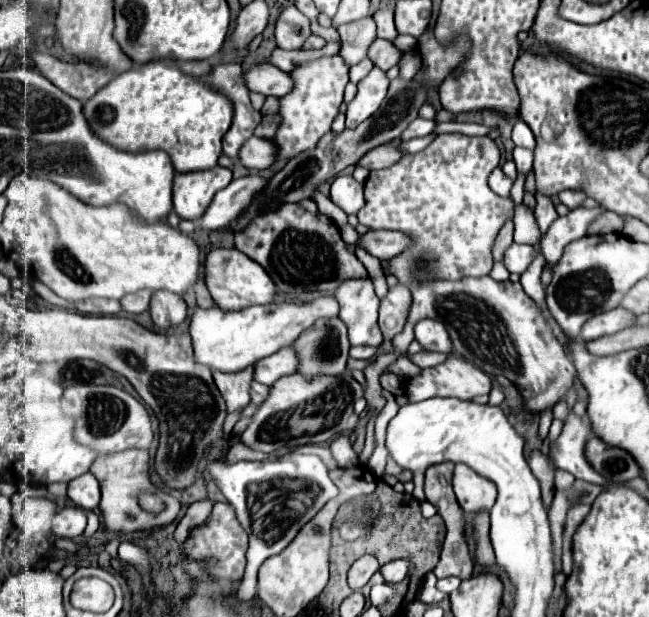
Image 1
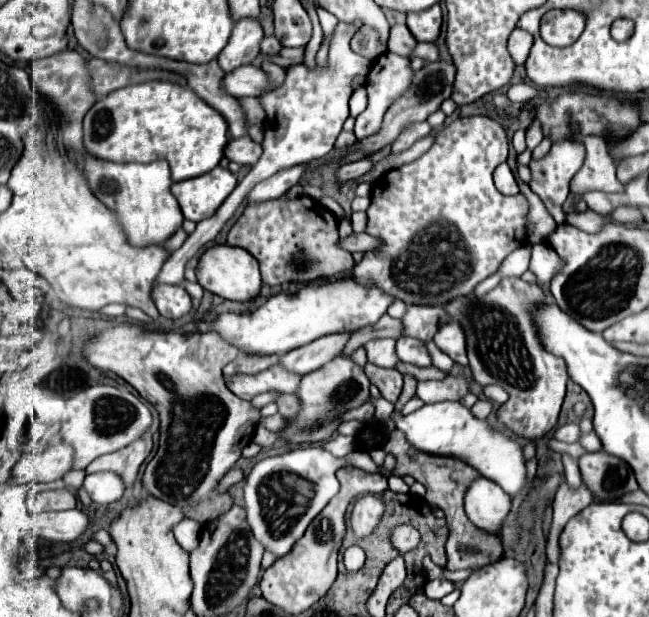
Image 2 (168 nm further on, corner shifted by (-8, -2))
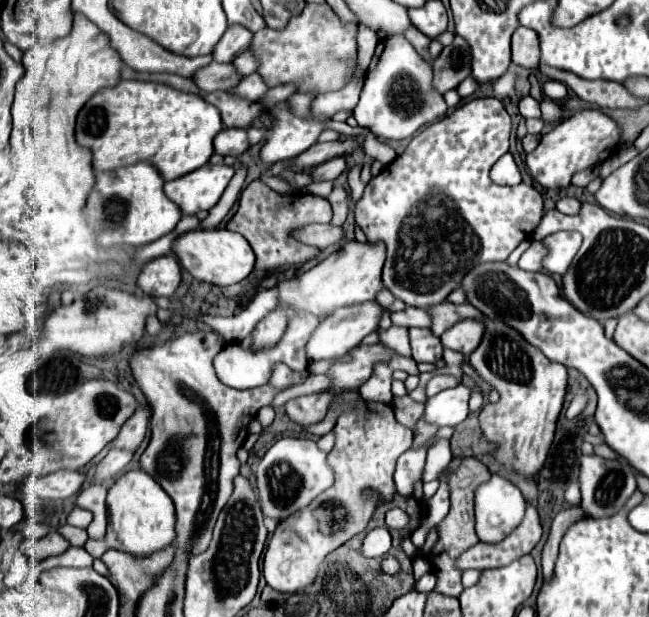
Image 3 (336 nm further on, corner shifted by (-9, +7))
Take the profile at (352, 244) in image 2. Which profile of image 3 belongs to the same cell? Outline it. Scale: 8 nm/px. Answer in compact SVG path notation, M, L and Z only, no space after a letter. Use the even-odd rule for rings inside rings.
M305 225L303 229L299 229L299 233L295 233L295 237L299 237L299 241L303 241L305 245L325 249L329 245L335 245L343 237L343 229L335 225Z

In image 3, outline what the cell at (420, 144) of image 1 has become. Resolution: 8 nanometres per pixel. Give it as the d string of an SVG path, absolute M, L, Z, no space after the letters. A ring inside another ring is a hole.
M387 37L377 43L375 57L367 71L367 81L361 99L353 111L359 127L369 129L377 137L407 139L423 125L437 121L447 113L447 103L441 93L431 89L431 65L415 53L405 37Z

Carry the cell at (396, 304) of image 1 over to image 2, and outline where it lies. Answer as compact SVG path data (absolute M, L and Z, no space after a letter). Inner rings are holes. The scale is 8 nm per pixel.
M408 304L406 314L402 316L402 336L412 336L422 342L432 340L434 332L442 324L448 322L448 314L440 306L418 306Z

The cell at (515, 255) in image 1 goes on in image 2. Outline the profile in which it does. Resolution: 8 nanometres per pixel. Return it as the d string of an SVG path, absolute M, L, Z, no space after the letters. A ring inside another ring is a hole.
M536 244L532 246L532 256L530 256L530 268L534 272L534 276L548 284L552 280L552 276L562 268L562 260L558 258L558 254L554 252L552 246L546 244Z

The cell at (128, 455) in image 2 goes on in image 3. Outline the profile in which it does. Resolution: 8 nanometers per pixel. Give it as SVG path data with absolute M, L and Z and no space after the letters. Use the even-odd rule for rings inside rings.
M139 405L139 409L131 415L131 419L121 427L121 433L113 441L113 447L135 451L141 445L141 441L145 439L149 419L151 419L151 407L149 405Z

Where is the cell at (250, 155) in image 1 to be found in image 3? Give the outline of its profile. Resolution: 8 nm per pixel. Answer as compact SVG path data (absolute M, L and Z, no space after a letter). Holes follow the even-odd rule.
M221 129L221 133L217 133L213 145L215 145L215 153L237 157L249 147L247 131L245 129Z

